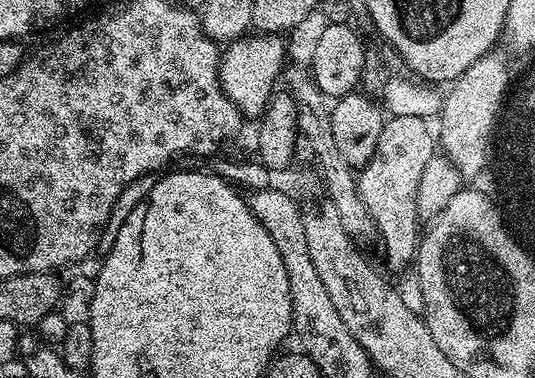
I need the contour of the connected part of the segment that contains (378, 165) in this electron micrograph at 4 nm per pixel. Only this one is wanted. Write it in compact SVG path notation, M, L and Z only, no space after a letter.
M391 116L383 125L373 158L369 158L367 165L358 169L360 198L372 216L377 240L383 243L383 256L391 268L403 268L406 264L408 267L414 261L421 239L417 186L429 158L435 155L437 136L426 119Z

